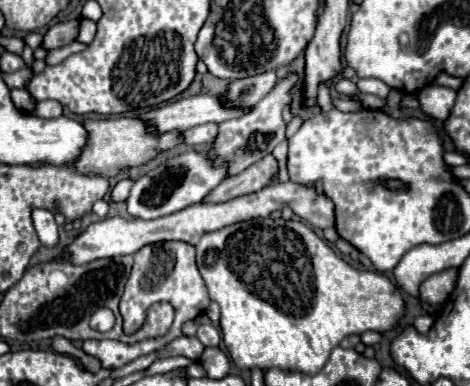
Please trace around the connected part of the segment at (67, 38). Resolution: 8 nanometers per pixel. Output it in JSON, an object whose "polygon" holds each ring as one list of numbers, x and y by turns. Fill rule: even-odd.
{"polygon":[[70,19,66,23,58,23,58,25,50,27,48,33,44,35,44,43,42,45,48,51,52,51,52,49,64,47,64,45,76,41,76,37,78,37,78,25,80,25,80,19]]}

